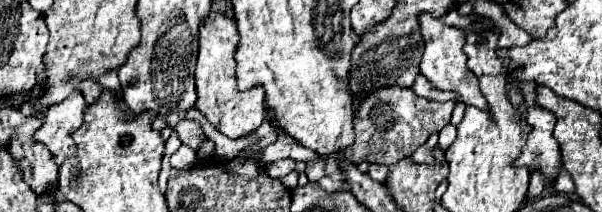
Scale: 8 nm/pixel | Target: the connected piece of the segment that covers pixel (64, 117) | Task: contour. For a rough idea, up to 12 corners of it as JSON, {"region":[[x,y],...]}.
{"region":[[76,90],[48,108],[34,140],[58,166],[76,152],[86,102]]}

